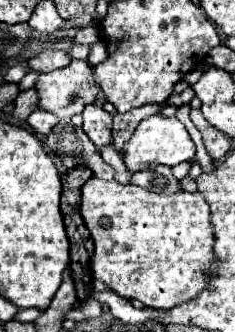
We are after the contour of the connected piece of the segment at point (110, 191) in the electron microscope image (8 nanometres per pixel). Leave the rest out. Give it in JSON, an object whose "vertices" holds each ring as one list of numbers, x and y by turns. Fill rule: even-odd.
{"vertices":[[90,179,82,187,80,213,84,225,88,227,94,241,94,255,90,261,90,273,94,279,106,283,120,297,130,301,140,301,146,307,172,309,176,305,192,301,202,289,208,287,210,271,216,265,212,253,212,221,210,207,200,191,176,191,176,193,156,193,136,185,122,185,118,181]]}

